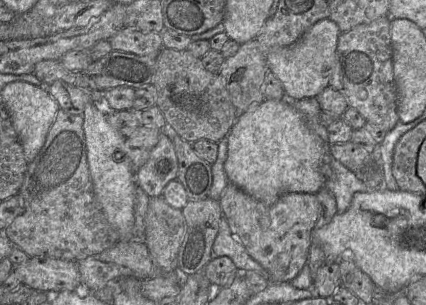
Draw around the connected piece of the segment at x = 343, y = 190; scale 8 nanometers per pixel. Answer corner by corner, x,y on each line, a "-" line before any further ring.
331,158
330,166
333,170
333,175
329,180
326,180
324,187
334,195
337,213
341,214
350,207
355,193
367,192
370,189
354,172
338,160

